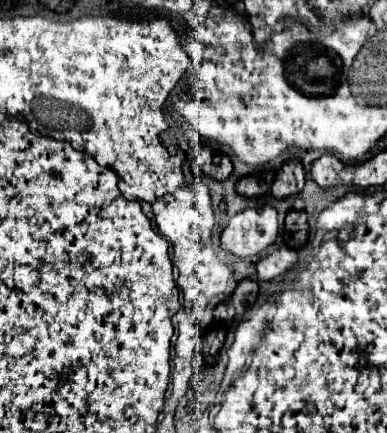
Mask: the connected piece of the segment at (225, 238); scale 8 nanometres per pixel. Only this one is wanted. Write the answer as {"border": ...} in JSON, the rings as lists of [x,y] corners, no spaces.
{"border":[[[266,204],[232,216],[222,232],[222,248],[234,256],[254,256],[274,244],[278,236],[276,208]]]}

